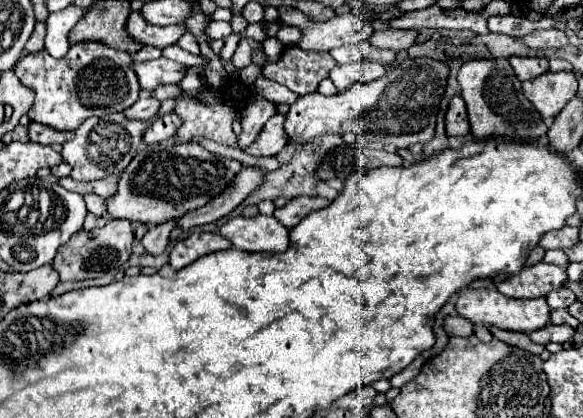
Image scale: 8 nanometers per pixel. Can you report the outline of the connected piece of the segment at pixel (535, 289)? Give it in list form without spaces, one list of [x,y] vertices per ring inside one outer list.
[[[539,262],[499,282],[497,290],[509,298],[539,298],[555,288],[561,288],[565,280],[567,280],[565,268]]]

